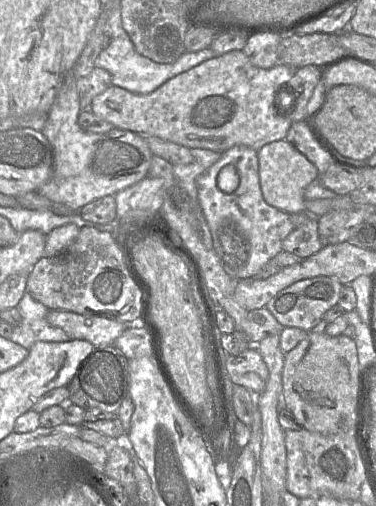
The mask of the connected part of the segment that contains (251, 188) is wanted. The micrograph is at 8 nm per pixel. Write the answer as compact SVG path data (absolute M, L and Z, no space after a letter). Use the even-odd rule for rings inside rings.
M236 145L222 152L220 159L197 178L198 203L209 226L213 248L225 272L234 279L254 277L260 269L283 251L283 240L294 230L290 214L269 205L262 195L257 151L244 145ZM226 165L232 165L239 176L238 187L231 193L218 188L217 176Z

